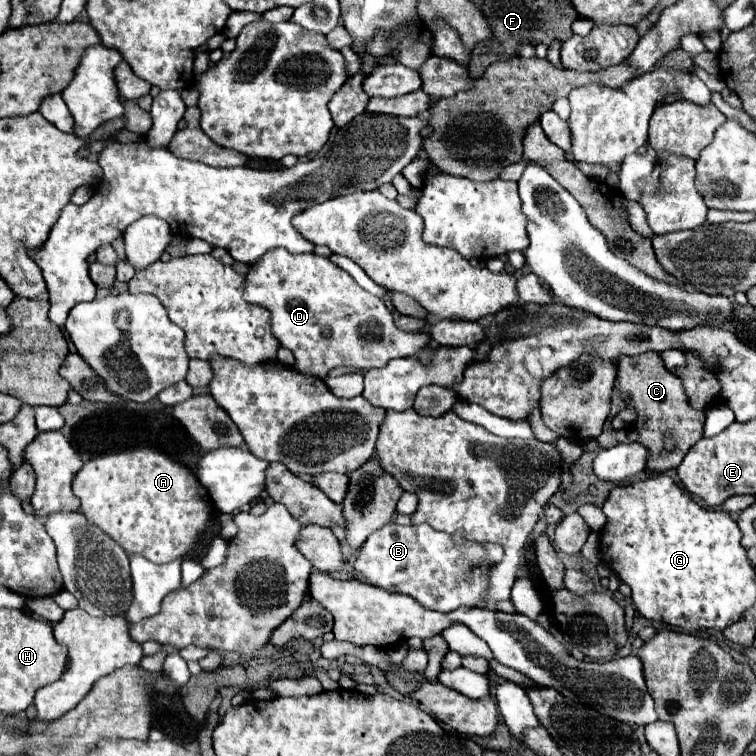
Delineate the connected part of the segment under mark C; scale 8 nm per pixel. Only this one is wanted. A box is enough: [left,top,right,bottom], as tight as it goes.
[618,352,704,474]

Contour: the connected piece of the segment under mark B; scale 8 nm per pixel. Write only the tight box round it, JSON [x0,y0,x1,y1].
[354,522,490,612]

